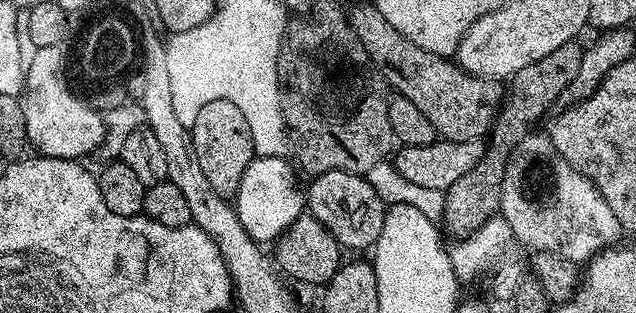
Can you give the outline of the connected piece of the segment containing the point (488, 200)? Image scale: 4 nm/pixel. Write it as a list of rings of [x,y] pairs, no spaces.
[[[577,40],[564,43],[564,47],[556,47],[552,55],[544,55],[544,59],[536,59],[536,63],[528,63],[524,71],[509,78],[502,107],[498,110],[498,115],[494,118],[488,134],[485,155],[480,159],[480,163],[476,163],[476,167],[472,167],[472,171],[468,171],[468,175],[456,179],[456,183],[452,183],[452,187],[445,190],[440,221],[444,229],[446,224],[447,231],[452,235],[451,238],[469,237],[499,212],[507,154],[526,138],[526,134],[537,126],[534,124],[546,112],[551,112],[560,91],[564,91],[564,87],[568,87],[568,83],[576,79],[576,71],[580,71],[580,59],[584,52],[583,46],[580,47],[578,44]]]

